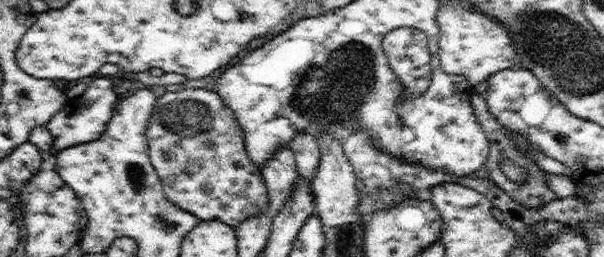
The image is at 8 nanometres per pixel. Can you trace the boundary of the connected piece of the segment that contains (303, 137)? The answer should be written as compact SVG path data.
M297 132L297 136L293 136L289 147L295 155L298 173L305 178L307 184L311 185L319 166L319 156L321 156L315 136L309 132Z

